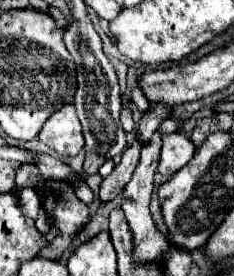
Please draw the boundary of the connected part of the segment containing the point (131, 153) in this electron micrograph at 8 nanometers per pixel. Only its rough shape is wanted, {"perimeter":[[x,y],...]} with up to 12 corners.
{"perimeter":[[134,140],[122,162],[102,180],[100,202],[114,200],[132,178],[142,144]]}

